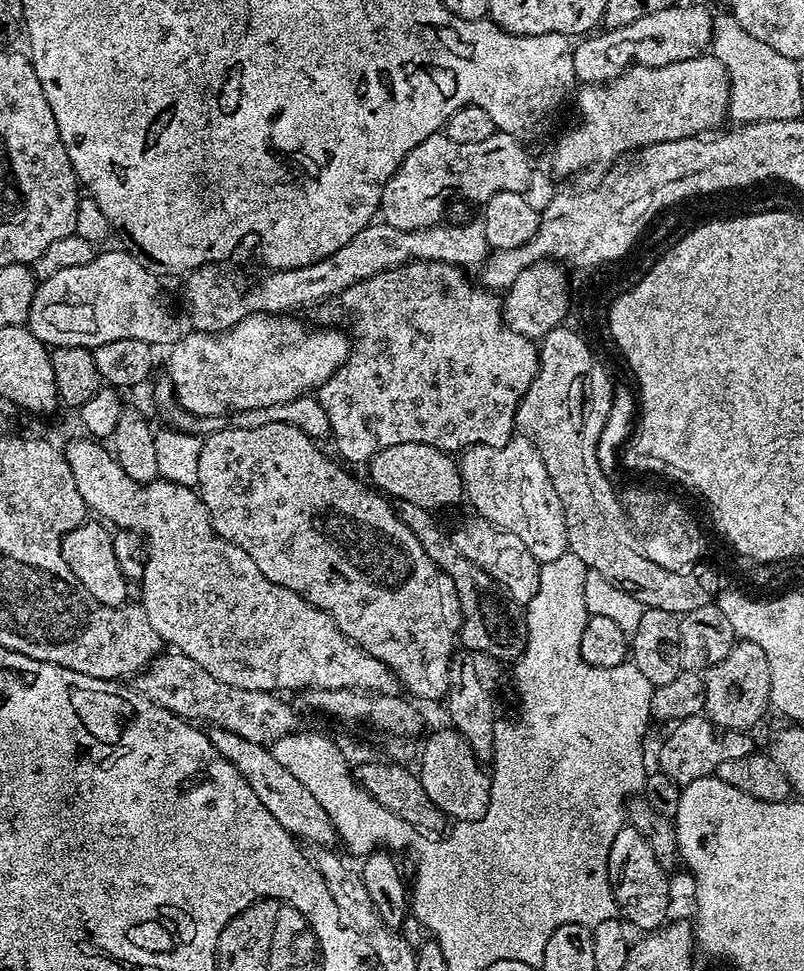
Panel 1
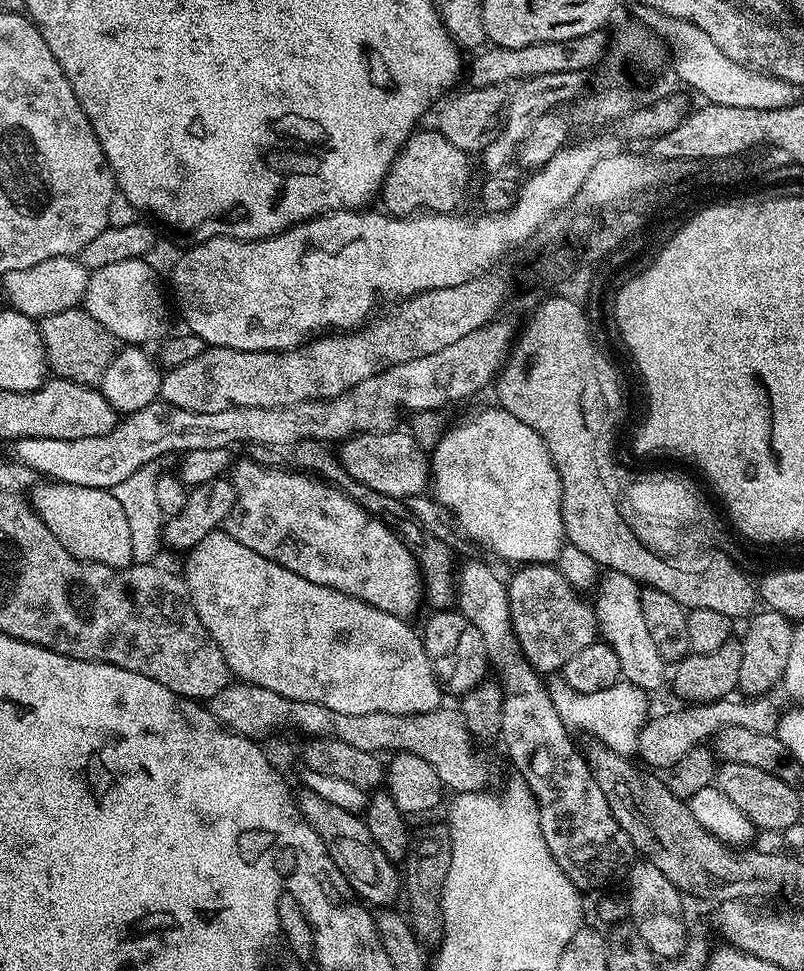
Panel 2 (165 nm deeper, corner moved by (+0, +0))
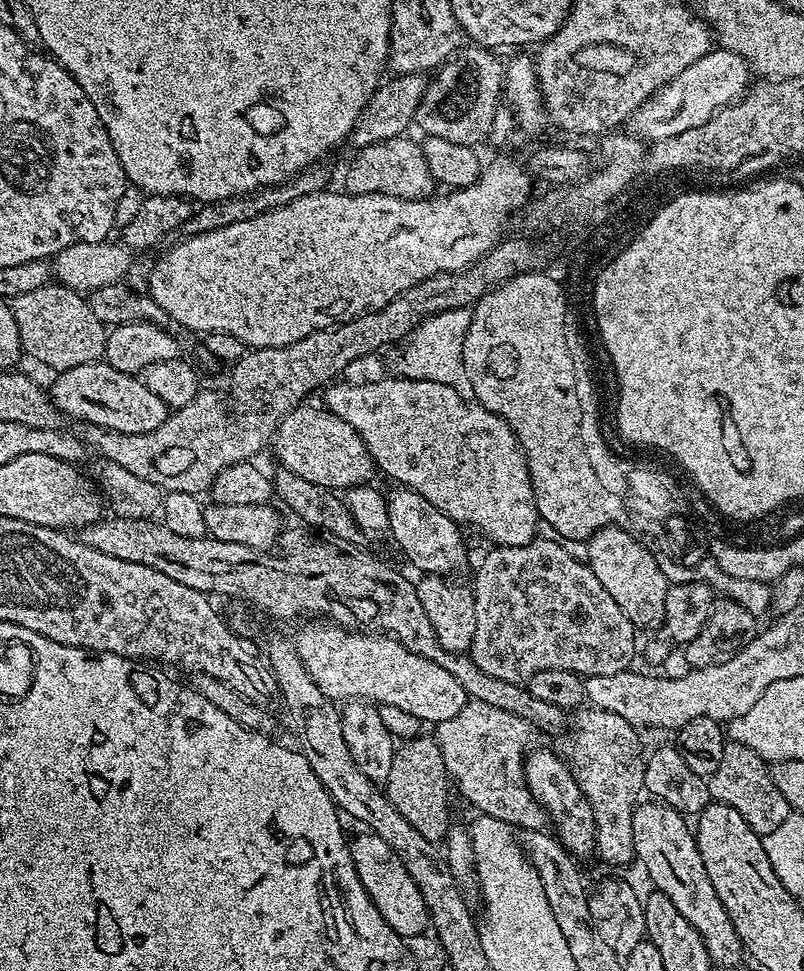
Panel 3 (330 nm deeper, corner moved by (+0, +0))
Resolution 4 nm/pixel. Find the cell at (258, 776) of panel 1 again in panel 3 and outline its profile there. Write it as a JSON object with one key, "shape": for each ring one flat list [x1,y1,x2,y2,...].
{"shape":[[371,834,351,837,350,851,356,873,366,894,372,899,374,906,378,906,378,914,382,914,382,918,386,918,390,927,399,936,405,938,420,936,424,931,427,933,430,923,426,902,422,900,422,894,418,890,414,878,410,878,406,866,402,866,398,854,394,854,394,850,390,846,386,846,386,842,382,842,382,838]]}

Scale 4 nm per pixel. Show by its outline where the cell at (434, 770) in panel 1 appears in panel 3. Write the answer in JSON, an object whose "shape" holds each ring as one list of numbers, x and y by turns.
{"shape":[[537,538,522,546,502,544,489,547,489,552,485,554,484,561,481,562,480,569,476,572,476,588,474,587,474,638,470,649,474,666,478,666,478,670,482,670,482,674,491,674,493,678,500,678,502,682,511,684,524,684,531,676,542,670,570,670,577,672,581,678,629,671,633,667,632,659,636,656,637,628,632,625,630,618,626,618,626,614,622,614,618,602,614,602,614,598,610,598,610,594,606,594,602,582,598,582,598,578,594,578,587,563,583,560,575,560,559,539,551,539]]}

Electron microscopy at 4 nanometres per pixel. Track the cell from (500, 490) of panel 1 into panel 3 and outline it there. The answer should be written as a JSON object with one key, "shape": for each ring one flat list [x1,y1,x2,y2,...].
{"shape":[[381,378,369,384,329,383,322,392,323,407,354,426,379,471,381,468,397,485,422,494,426,502,438,506,457,524,477,528,496,546,522,546,537,539,538,517,530,470,508,423,471,399,460,397,456,389,442,382,399,379]]}

